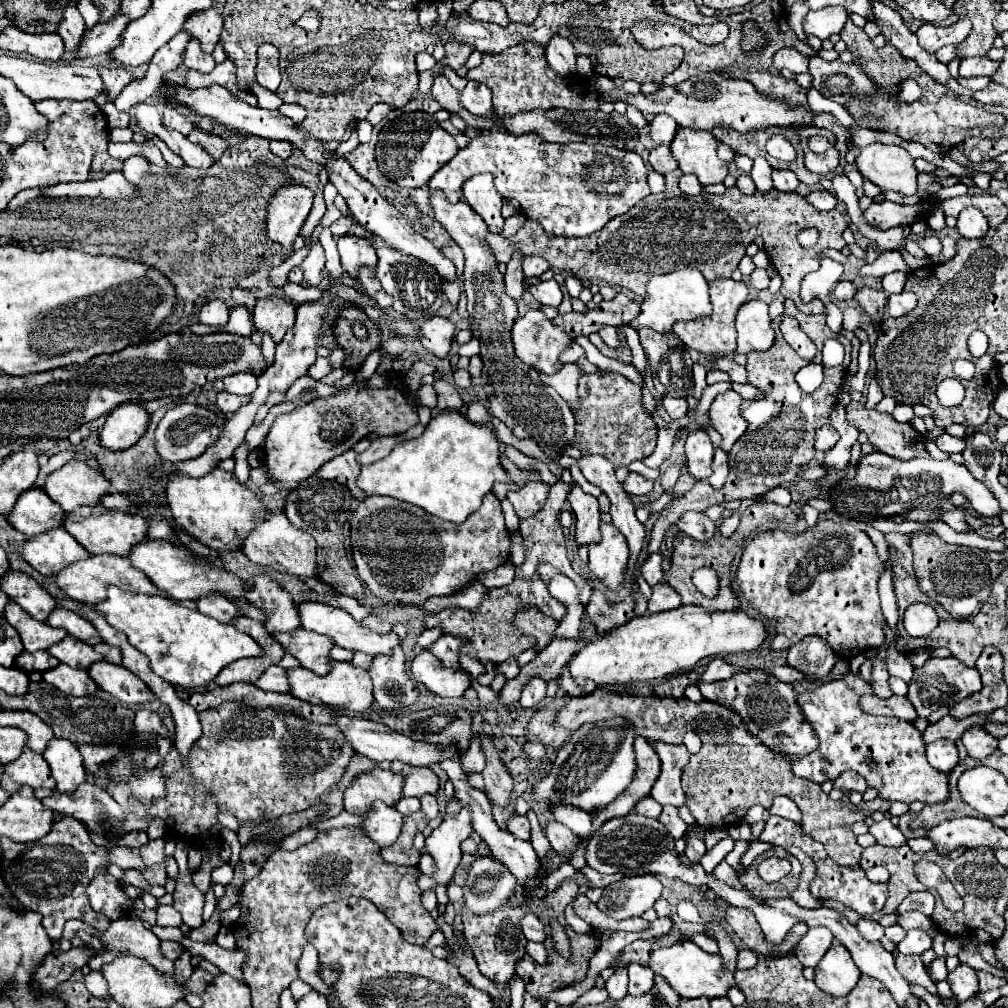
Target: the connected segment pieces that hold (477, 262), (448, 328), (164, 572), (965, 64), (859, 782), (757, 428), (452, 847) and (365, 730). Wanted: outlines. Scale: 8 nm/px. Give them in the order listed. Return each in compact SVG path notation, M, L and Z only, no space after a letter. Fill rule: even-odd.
M430 191L430 205L434 209L436 221L440 221L440 225L462 247L466 257L462 281L468 295L470 331L480 341L484 375L490 379L488 385L492 385L496 393L490 397L492 415L504 421L518 439L532 439L548 457L558 459L562 455L562 449L576 439L574 413L552 387L540 381L540 371L516 359L512 345L512 325L518 317L518 307L516 301L506 295L502 273L496 269L496 257L492 255L492 251L488 251L488 243L484 243L488 235L488 225L484 223L484 219L480 219L480 215L476 215L476 211L468 207L468 203L464 203L462 199L460 203L448 203L448 199L440 195L440 191Z
M432 317L420 327L420 341L424 349L428 349L436 357L446 357L454 343L456 327L446 317Z
M144 539L130 549L130 555L126 559L132 563L132 567L138 567L160 591L168 593L174 601L182 601L182 599L196 601L202 595L224 593L224 591L234 597L240 597L244 593L244 581L240 577L236 577L224 569L220 571L216 567L208 567L200 561L196 563L196 559L184 547L172 545L168 541Z
M964 57L960 61L960 77L978 77L992 75L998 69L998 61L988 57Z
M844 771L844 775L840 775L840 777L834 781L834 789L864 793L864 791L866 791L866 781L864 781L860 775L856 775L856 771Z
M782 317L772 321L774 331L776 331L774 345L768 351L748 353L748 363L746 363L748 383L758 385L764 397L742 403L742 417L748 419L748 429L728 453L730 455L730 475L724 487L713 490L707 480L700 480L684 497L674 499L660 513L660 517L656 519L652 527L652 535L648 541L648 547L650 547L648 555L656 553L662 547L664 531L668 531L668 527L674 525L676 519L684 515L686 511L706 511L710 505L720 505L720 503L728 503L734 499L750 499L754 495L762 495L782 483L790 483L794 475L800 471L800 467L812 461L816 427L828 423L828 415L836 403L836 393L840 391L846 369L850 365L850 351L846 351L846 359L842 365L832 367L832 369L824 367L824 383L820 385L818 391L814 391L814 395L808 395L798 385L794 385L794 375L806 365L806 359L802 359L792 347L788 347L778 327L780 321ZM778 447L790 447L792 449L790 457L776 457L774 451Z
M462 805L458 815L446 815L440 827L436 827L426 837L426 851L434 859L432 879L438 885L448 885L454 869L460 865L462 851L460 843L468 839L472 833L472 813L466 805Z
M338 715L334 717L334 725L340 731L340 735L344 737L344 741L348 745L352 745L352 749L376 763L392 763L392 761L402 761L414 767L430 767L434 763L440 763L444 757L450 757L448 753L440 753L436 745L432 743L424 743L424 741L414 741L406 735L400 735L396 731L392 731L388 725L382 723L374 723L374 721L366 721L366 719L352 719L346 715Z

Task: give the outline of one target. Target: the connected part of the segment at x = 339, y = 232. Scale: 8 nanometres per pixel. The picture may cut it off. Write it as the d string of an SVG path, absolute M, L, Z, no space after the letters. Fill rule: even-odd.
M342 216L330 225L330 230L334 237L340 237L349 232L352 224L353 218L351 216Z

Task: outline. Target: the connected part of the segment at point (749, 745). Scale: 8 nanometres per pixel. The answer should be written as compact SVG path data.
M598 687L592 695L582 699L570 699L556 715L556 725L568 731L576 731L584 723L596 723L604 719L612 719L622 715L630 719L636 727L636 733L642 737L660 739L664 743L682 745L682 737L688 731L694 731L702 739L702 749L696 757L688 761L682 775L682 789L686 793L686 805L694 815L696 823L708 829L730 829L736 823L742 823L746 811L752 805L764 805L766 809L772 805L772 799L778 795L790 797L800 813L802 813L802 829L812 839L820 841L828 855L846 867L858 869L862 847L852 833L852 825L860 819L870 817L874 811L888 811L890 803L884 799L874 799L862 805L844 805L842 801L832 801L818 783L808 779L800 779L790 771L790 763L782 753L774 753L772 749L760 745L754 735L748 735L744 721L736 711L724 707L720 703L712 703L702 699L694 703L686 697L628 697L628 695L614 695L610 689Z

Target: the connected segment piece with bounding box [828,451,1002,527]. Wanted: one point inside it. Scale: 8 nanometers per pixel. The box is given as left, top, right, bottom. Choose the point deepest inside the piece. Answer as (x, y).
(883, 486)

